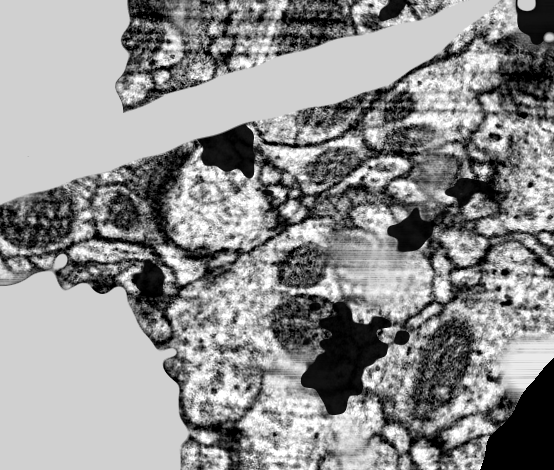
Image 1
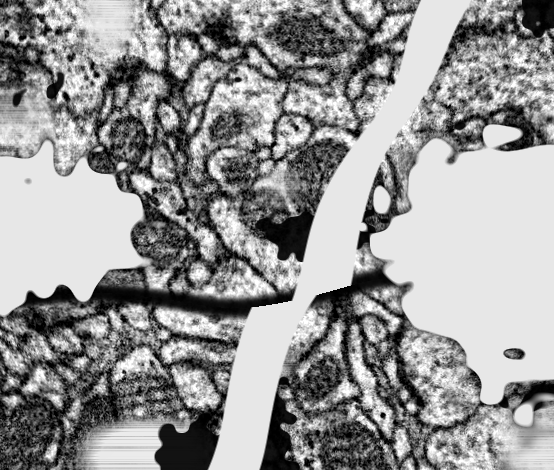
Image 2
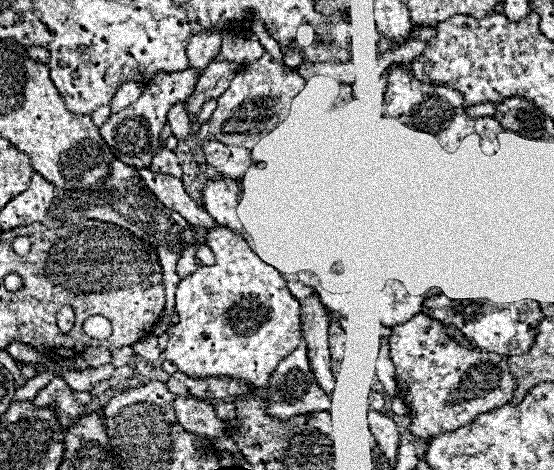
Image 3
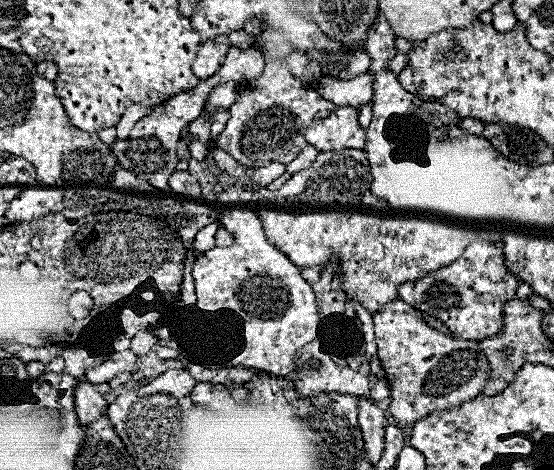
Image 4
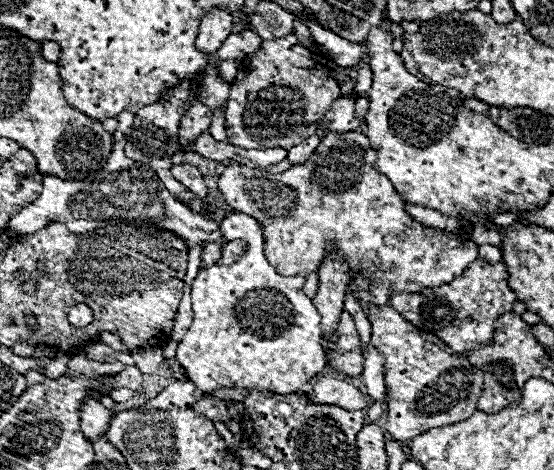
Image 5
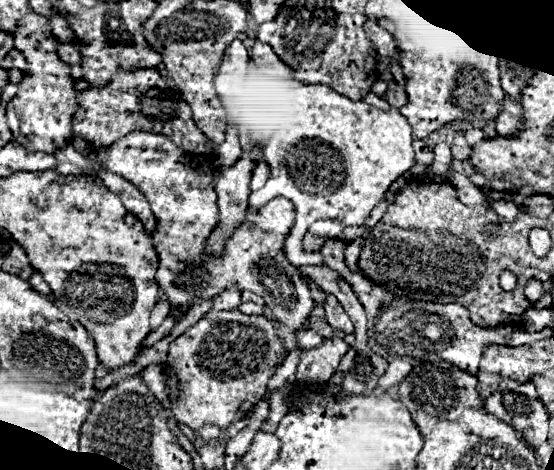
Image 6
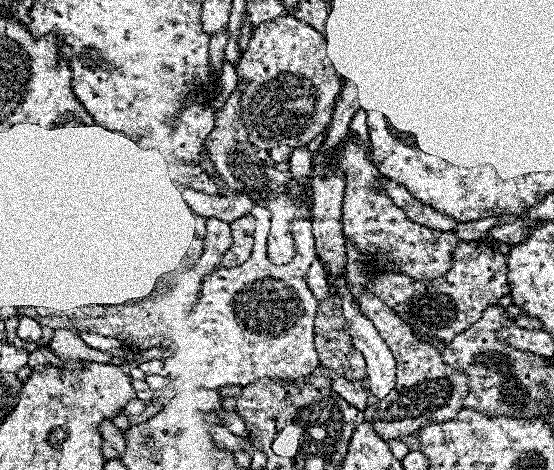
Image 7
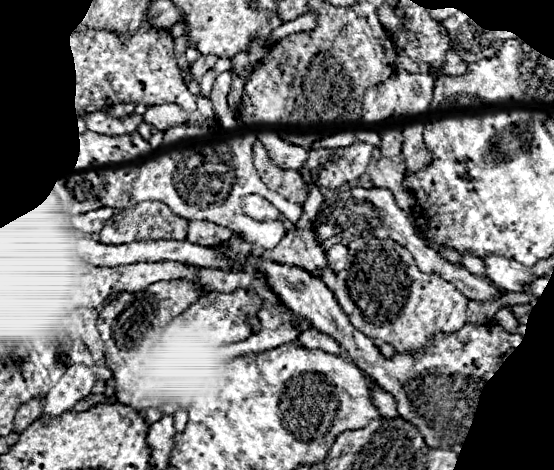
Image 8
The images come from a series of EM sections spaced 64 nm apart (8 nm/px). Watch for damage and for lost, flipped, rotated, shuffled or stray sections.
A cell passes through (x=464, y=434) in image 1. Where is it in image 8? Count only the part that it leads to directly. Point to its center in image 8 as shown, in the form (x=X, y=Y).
(x=249, y=420)

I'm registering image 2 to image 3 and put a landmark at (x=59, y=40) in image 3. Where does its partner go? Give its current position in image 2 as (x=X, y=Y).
(x=57, y=40)

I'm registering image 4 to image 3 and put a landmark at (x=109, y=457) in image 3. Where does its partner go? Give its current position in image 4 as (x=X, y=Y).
(x=122, y=448)

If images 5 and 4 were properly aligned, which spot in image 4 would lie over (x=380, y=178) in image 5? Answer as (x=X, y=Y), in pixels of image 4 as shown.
(x=379, y=198)

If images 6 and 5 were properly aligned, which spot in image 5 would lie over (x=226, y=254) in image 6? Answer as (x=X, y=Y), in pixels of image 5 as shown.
(x=318, y=199)

